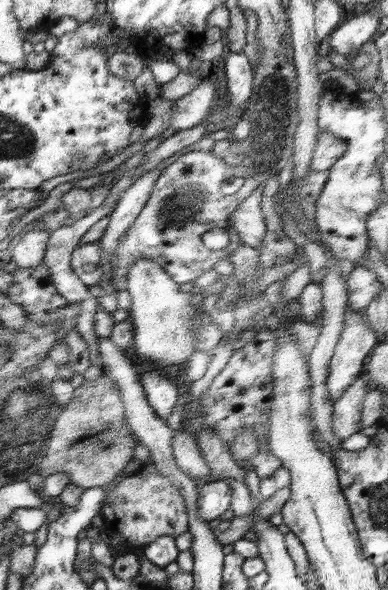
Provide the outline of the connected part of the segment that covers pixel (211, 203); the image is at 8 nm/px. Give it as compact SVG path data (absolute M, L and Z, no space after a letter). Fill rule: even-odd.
M212 151L187 152L186 155L182 155L162 171L146 206L117 245L115 268L111 276L111 282L116 286L116 290L126 290L131 264L139 257L160 264L160 267L165 268L176 283L180 284L194 281L202 273L210 271L216 261L230 257L242 245L238 233L230 225L230 218L234 210L254 193L256 187L258 181L246 167L242 164L231 167ZM232 177L243 178L244 185L236 193L224 195L221 185ZM218 228L230 233L230 245L226 249L212 251L202 245L202 237L206 231Z

